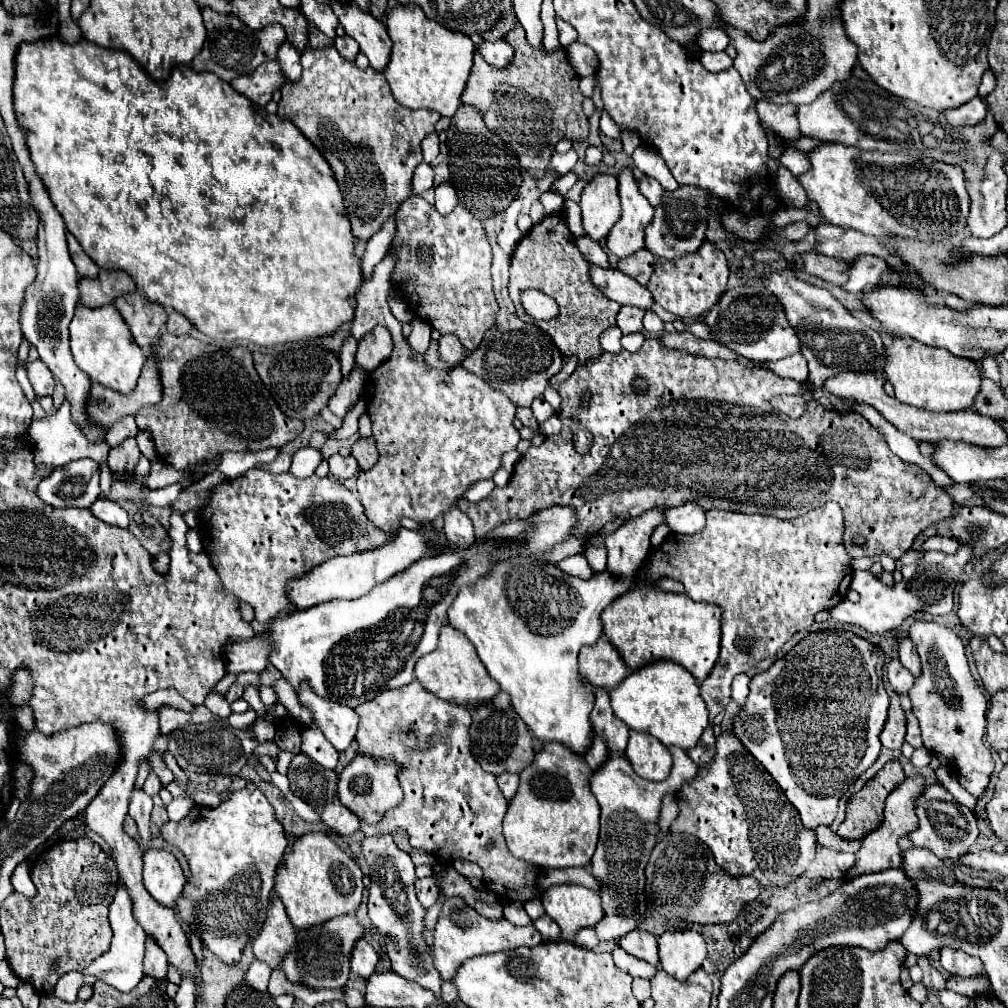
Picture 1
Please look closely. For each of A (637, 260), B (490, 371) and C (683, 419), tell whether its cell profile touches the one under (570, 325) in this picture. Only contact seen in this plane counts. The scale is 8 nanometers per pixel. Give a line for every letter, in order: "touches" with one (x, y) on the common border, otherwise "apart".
A: apart
B: touches (525, 320)
C: touches (590, 358)

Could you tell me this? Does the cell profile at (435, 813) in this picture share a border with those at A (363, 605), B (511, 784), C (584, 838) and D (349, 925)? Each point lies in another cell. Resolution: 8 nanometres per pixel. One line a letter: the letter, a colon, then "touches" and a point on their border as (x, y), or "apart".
A: touches (382, 691)
B: touches (500, 789)
C: touches (508, 847)
D: apart

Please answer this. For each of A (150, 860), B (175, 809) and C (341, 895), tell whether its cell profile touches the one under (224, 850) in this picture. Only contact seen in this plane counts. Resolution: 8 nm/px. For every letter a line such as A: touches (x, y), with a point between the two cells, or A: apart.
A: touches (180, 893)
B: touches (183, 816)
C: touches (275, 872)

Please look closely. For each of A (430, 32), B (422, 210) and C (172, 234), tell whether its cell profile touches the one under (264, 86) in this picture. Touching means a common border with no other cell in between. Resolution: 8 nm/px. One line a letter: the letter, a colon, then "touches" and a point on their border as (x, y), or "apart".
A: apart
B: apart
C: touches (244, 95)

